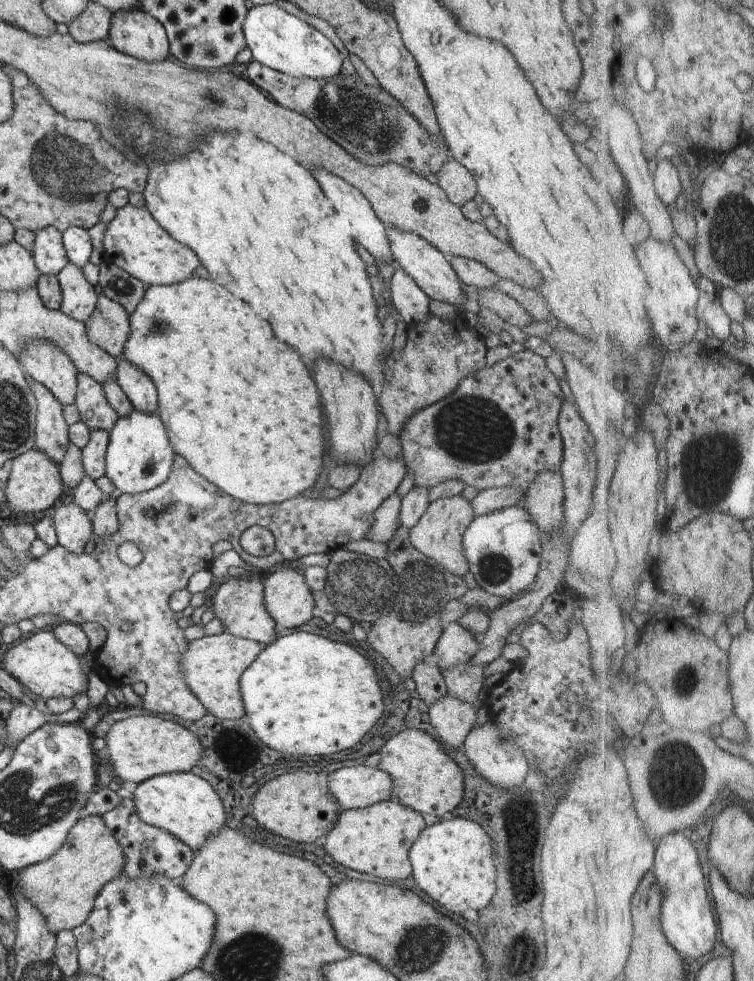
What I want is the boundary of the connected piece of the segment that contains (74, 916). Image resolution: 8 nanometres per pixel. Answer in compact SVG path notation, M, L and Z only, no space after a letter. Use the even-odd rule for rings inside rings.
M92 815L77 821L64 846L54 856L19 871L16 886L46 918L50 932L57 935L88 920L96 896L108 882L124 874L125 864L124 850L102 820L102 815Z

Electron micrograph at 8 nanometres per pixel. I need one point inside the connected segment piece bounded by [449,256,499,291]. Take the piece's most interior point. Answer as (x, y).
(471, 272)

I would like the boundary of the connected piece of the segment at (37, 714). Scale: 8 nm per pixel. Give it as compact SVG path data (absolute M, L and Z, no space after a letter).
M15 701L6 720L7 734L5 748L14 748L25 736L44 726L46 722L58 722L57 715L44 714L38 708L30 708L26 704Z

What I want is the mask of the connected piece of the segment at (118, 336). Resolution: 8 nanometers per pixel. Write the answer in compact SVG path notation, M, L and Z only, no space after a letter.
M103 293L97 300L92 316L85 324L88 338L118 359L130 336L130 318L122 304L110 300Z

